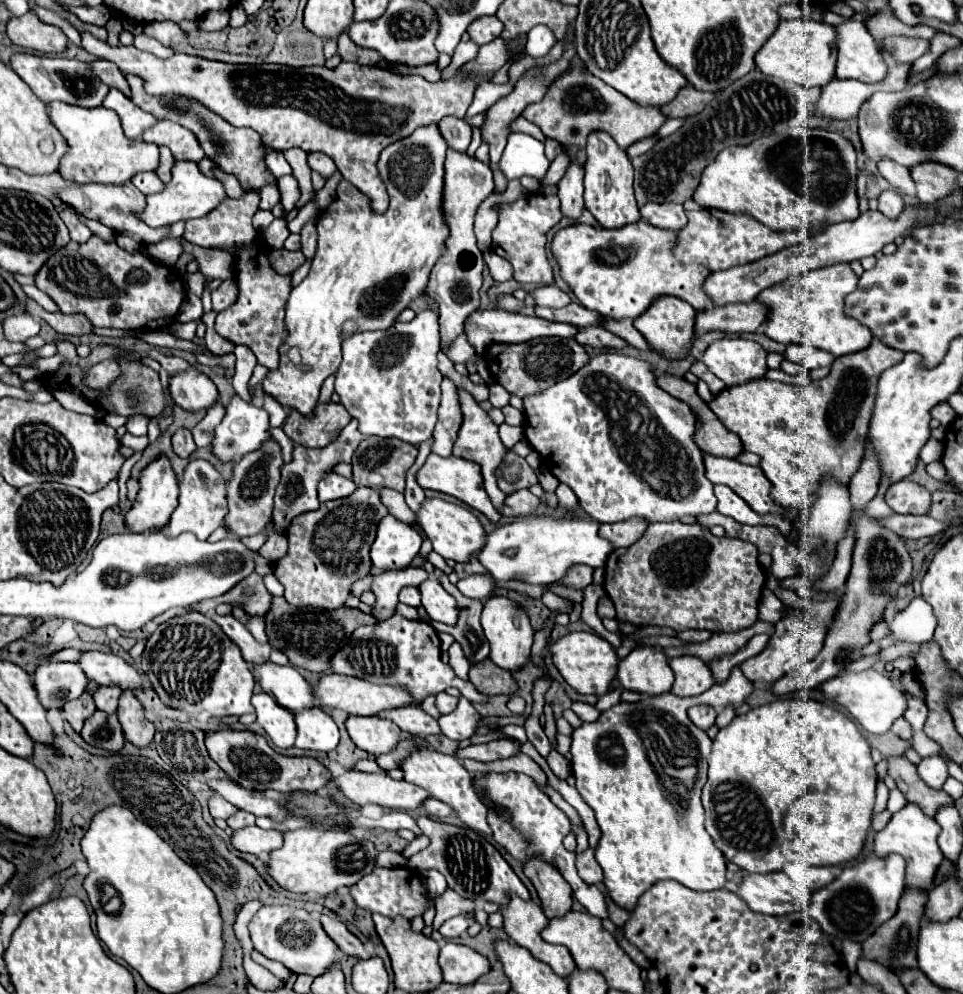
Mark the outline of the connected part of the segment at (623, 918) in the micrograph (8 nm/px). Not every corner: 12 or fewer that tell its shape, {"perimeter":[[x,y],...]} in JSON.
{"perimeter":[[608,897],[610,921],[616,927],[628,923],[630,913],[614,905]]}

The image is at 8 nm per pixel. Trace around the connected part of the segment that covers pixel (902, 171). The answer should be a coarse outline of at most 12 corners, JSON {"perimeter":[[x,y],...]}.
{"perimeter":[[890,159],[878,165],[880,175],[904,197],[914,197],[910,171]]}

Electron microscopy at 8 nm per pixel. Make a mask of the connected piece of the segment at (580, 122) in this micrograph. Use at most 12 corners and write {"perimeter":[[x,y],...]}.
{"perimeter":[[572,69],[524,117],[562,147],[606,131],[620,149],[666,121]]}

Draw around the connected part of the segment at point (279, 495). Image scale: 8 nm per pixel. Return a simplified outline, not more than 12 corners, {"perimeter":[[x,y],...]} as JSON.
{"perimeter":[[350,421],[326,449],[294,449],[274,495],[274,529],[318,509],[318,481],[350,463],[362,433]]}

